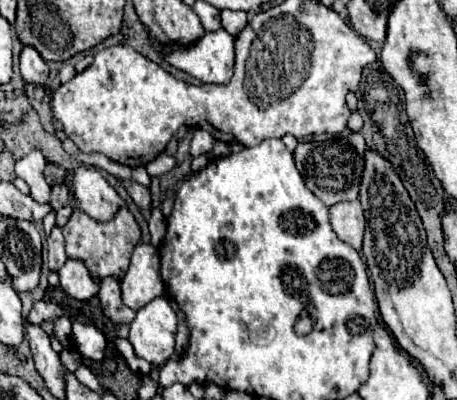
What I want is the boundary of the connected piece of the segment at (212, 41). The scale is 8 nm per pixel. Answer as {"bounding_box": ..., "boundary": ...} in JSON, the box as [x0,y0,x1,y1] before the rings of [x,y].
{"bounding_box":[159,28,235,84],"boundary":[[[221,28],[217,32],[207,32],[191,50],[175,44],[159,50],[169,64],[205,84],[229,84],[235,64],[233,42],[235,36]]]}

